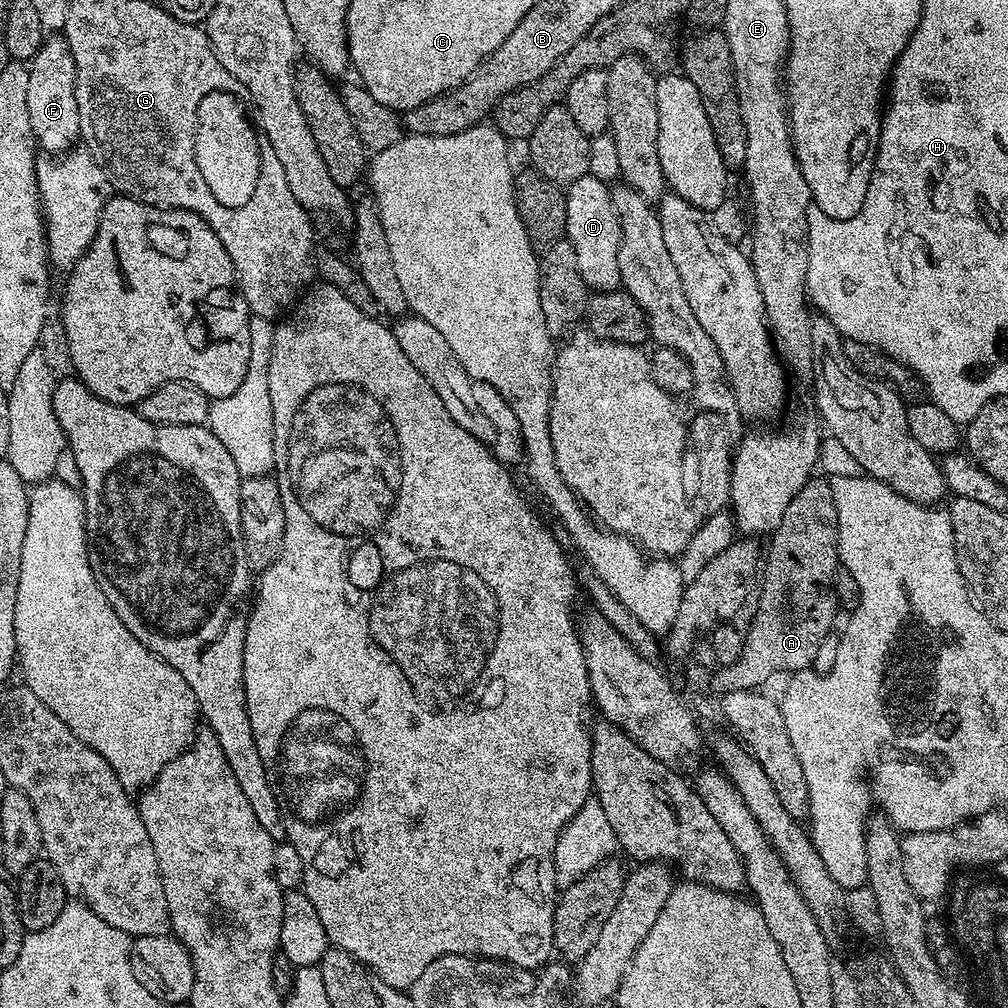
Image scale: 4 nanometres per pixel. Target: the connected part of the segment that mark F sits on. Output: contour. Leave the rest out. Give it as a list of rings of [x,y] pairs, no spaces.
[[[56,34],[45,39],[38,54],[28,64],[30,82],[26,89],[26,106],[30,110],[30,126],[36,136],[37,145],[48,154],[64,154],[73,147],[72,143],[80,140],[80,115],[78,114],[78,98],[76,97],[76,67],[74,54],[70,54],[70,46],[63,35]]]

